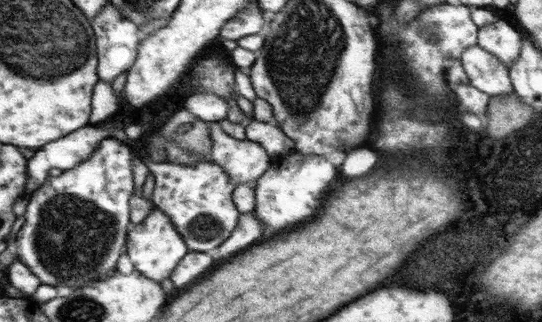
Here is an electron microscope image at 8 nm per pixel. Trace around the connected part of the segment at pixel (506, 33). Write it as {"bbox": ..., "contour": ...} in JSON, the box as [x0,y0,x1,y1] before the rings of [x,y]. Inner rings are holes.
{"bbox":[478,18,522,70],"contour":[[[496,18],[492,24],[481,28],[478,44],[510,70],[520,56],[522,34],[506,20]]]}

